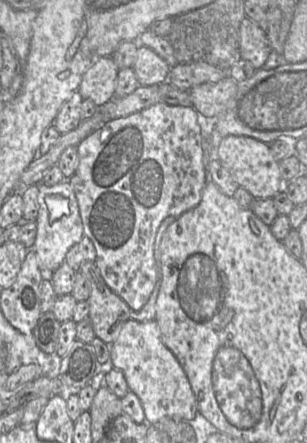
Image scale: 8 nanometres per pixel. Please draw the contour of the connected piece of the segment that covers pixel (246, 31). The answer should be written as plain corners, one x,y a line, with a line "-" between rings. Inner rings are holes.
247,17
240,24
239,49
241,58
249,61
255,70
263,68
272,51
265,32

